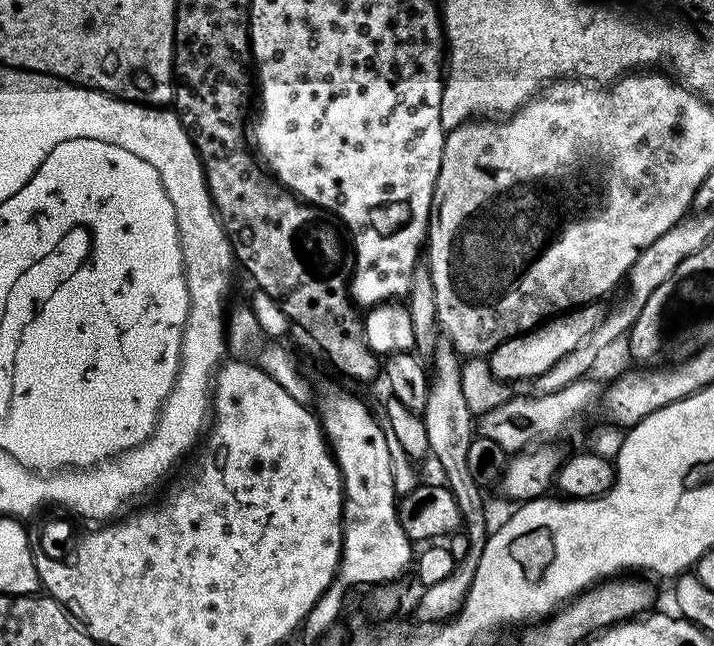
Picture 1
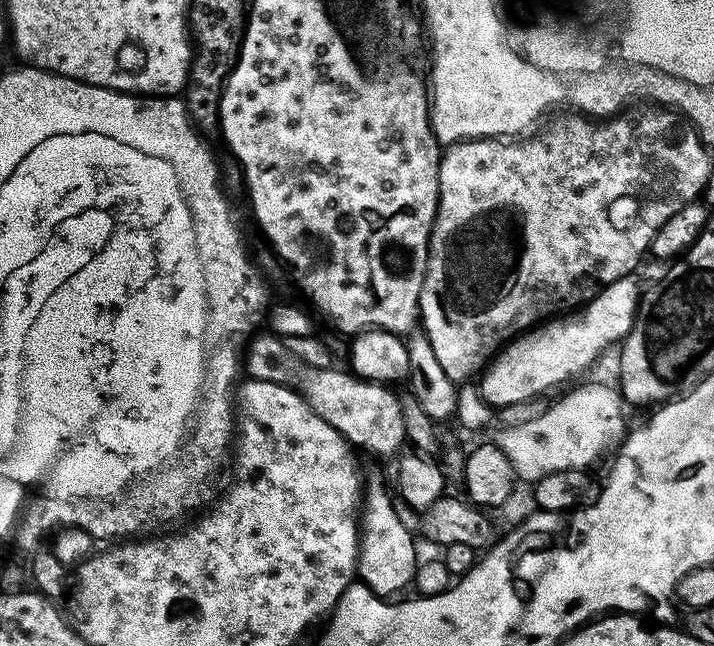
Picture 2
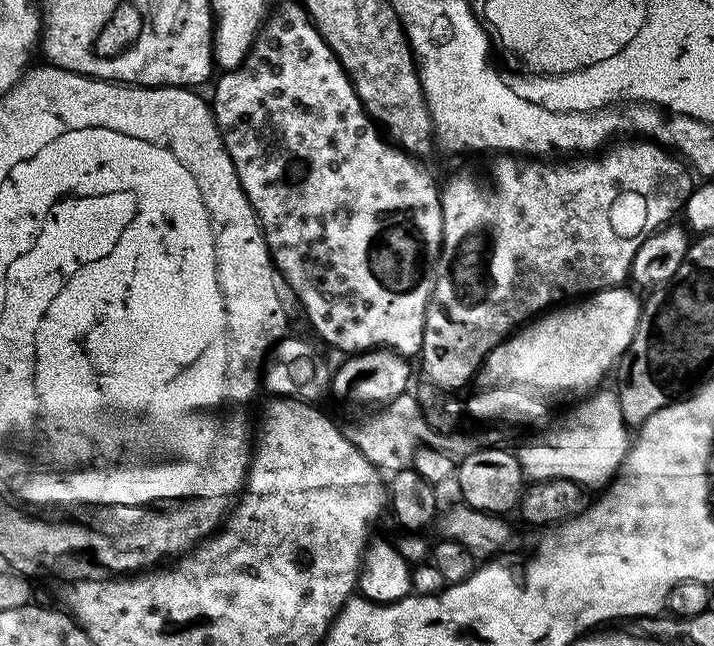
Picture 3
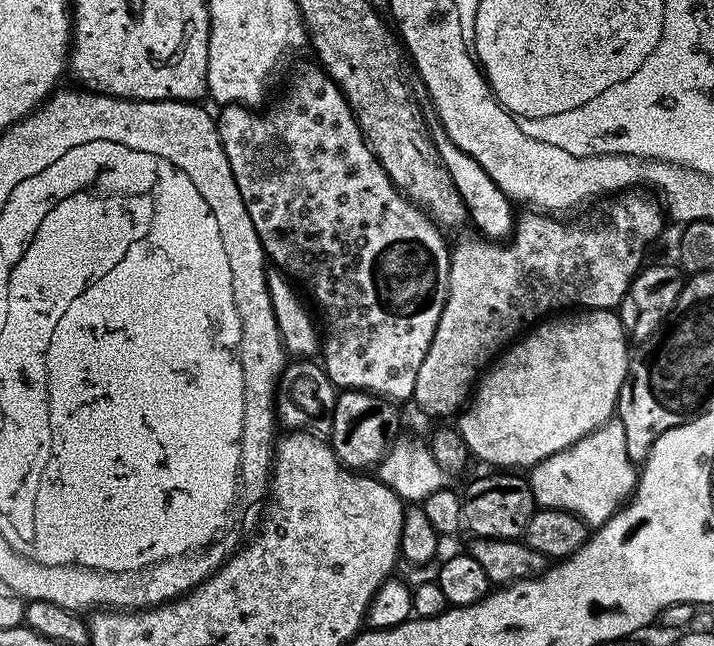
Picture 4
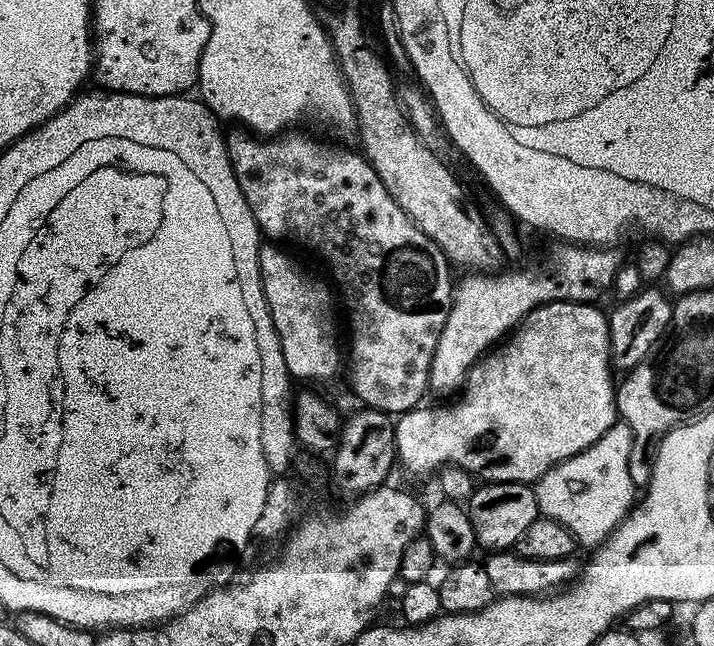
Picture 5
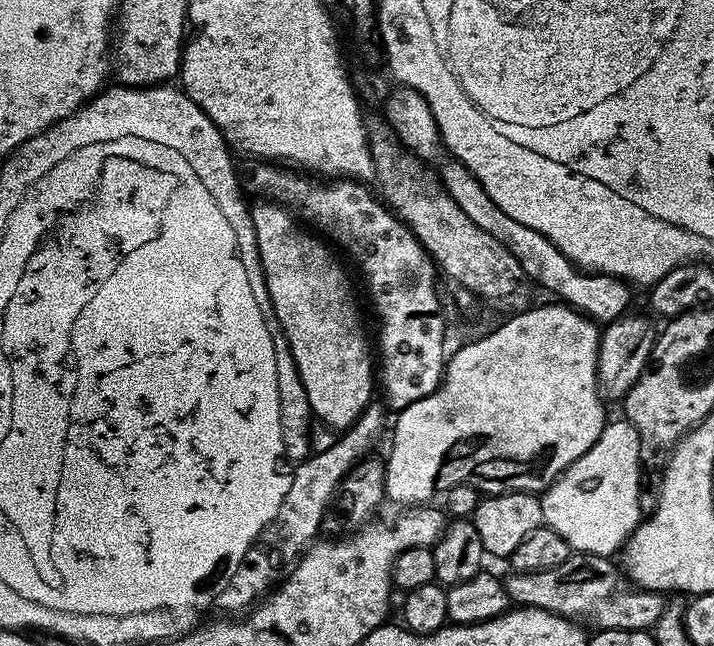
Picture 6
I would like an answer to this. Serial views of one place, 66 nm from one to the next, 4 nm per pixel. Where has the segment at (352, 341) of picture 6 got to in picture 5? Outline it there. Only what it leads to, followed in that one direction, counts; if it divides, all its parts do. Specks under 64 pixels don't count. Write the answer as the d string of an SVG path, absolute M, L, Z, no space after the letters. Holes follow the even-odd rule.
M276 242L261 243L260 277L262 294L282 346L282 358L286 358L288 374L296 382L332 380L342 372L336 316L332 313L333 289L328 289L318 277L311 276L290 253L280 248L283 247Z

